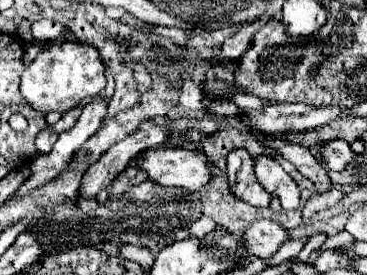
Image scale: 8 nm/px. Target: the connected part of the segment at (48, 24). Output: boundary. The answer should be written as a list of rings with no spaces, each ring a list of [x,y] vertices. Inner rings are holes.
[[[36,21],[32,23],[32,43],[24,43],[24,47],[32,47],[34,43],[40,43],[40,41],[46,41],[46,39],[56,39],[60,33],[64,33],[66,27],[60,25],[60,23],[54,23],[54,21]]]

